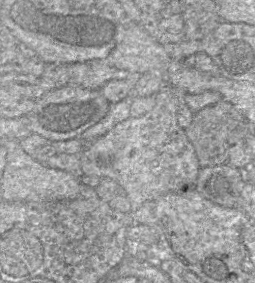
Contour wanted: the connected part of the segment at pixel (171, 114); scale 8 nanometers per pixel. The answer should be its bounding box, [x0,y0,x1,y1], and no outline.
[80,87,201,212]

